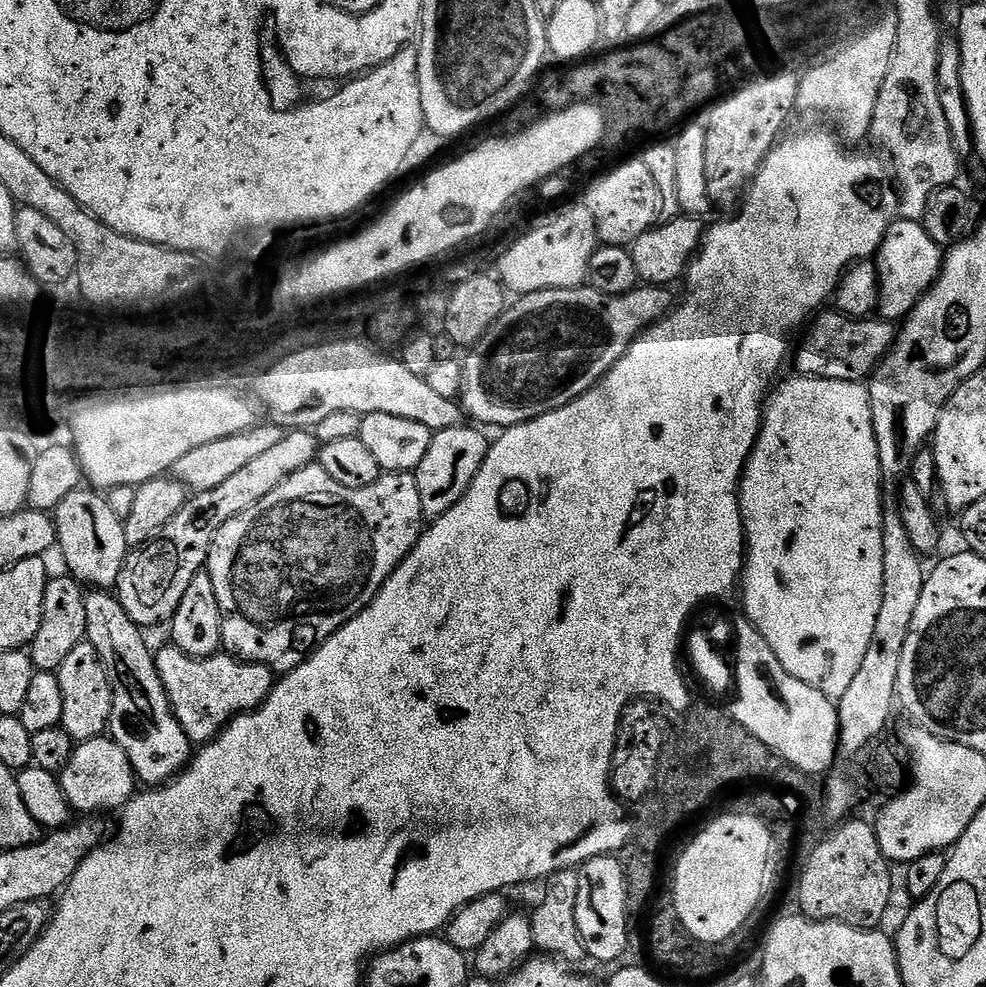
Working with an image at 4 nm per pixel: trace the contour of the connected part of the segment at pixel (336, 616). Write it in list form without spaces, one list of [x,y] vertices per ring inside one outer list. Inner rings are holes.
[[[319,463],[298,470],[298,474],[290,474],[290,478],[286,478],[286,482],[278,486],[278,490],[266,494],[266,498],[262,498],[258,506],[250,506],[250,510],[238,514],[238,518],[230,518],[230,522],[226,522],[222,530],[218,530],[210,546],[206,571],[210,582],[214,582],[218,610],[222,610],[220,643],[223,651],[238,660],[246,661],[247,664],[266,666],[273,674],[287,674],[294,671],[298,666],[302,666],[302,662],[306,662],[317,648],[322,647],[339,628],[346,626],[358,613],[366,610],[366,606],[370,606],[372,599],[383,590],[390,574],[394,574],[396,567],[414,550],[414,546],[424,535],[425,527],[422,494],[418,494],[418,482],[411,472],[384,472],[370,486],[362,486],[362,490],[350,490],[346,486],[341,486],[339,482],[334,482],[334,478],[330,478],[330,474],[326,474],[326,470],[322,470]]]

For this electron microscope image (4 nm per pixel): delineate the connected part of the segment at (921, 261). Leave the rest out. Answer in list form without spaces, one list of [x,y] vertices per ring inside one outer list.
[[[897,218],[874,257],[876,273],[880,279],[879,315],[893,322],[907,318],[917,302],[932,288],[933,282],[940,277],[944,257],[941,245],[936,244],[930,234],[926,234],[921,221]]]

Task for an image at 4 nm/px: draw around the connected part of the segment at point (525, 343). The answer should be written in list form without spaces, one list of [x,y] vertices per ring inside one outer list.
[[[591,286],[551,288],[519,297],[516,305],[505,307],[504,313],[486,330],[482,339],[467,349],[463,357],[464,377],[458,401],[477,425],[493,424],[496,430],[525,424],[542,414],[550,414],[582,394],[586,394],[626,354],[640,333],[663,320],[674,307],[673,289],[668,286],[638,286],[621,296],[603,296]]]

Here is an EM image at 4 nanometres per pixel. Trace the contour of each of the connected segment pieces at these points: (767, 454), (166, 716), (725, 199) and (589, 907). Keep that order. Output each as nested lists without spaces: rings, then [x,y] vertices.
[[[799,374],[793,375],[793,377],[793,380],[788,380],[785,384],[783,382],[777,383],[771,389],[764,405],[764,420],[760,424],[760,437],[756,439],[754,450],[744,467],[744,474],[740,477],[740,513],[744,519],[744,543],[746,545],[742,573],[742,592],[744,588],[744,608],[742,608],[742,612],[743,615],[747,616],[748,622],[759,630],[762,638],[766,638],[770,650],[774,650],[774,658],[778,658],[778,662],[782,662],[786,671],[794,678],[798,678],[798,682],[806,682],[806,686],[814,686],[814,690],[818,690],[834,702],[838,702],[842,698],[842,694],[846,694],[846,689],[850,687],[850,681],[854,679],[854,674],[858,674],[858,666],[862,666],[862,658],[866,658],[870,638],[874,638],[874,622],[878,622],[878,610],[882,607],[882,558],[884,557],[882,554],[882,526],[884,525],[884,513],[882,511],[882,481],[880,479],[878,442],[874,434],[874,418],[870,410],[870,394],[868,393],[867,383],[859,380],[827,380],[817,376],[801,376]]]
[[[92,590],[85,595],[86,600],[86,640],[98,650],[100,659],[108,669],[108,681],[112,683],[112,717],[108,723],[108,732],[113,740],[126,750],[126,758],[130,758],[130,766],[134,770],[137,781],[148,788],[158,788],[169,780],[180,775],[188,767],[188,761],[194,755],[191,738],[182,730],[174,710],[170,706],[170,698],[162,686],[162,678],[158,678],[156,657],[153,649],[148,649],[144,641],[145,633],[126,614],[119,599],[108,590]]]
[[[784,70],[779,74],[765,74],[759,78],[749,79],[743,86],[737,87],[731,94],[725,95],[707,109],[709,112],[708,120],[706,119],[706,182],[710,198],[717,209],[735,209],[741,203],[742,197],[764,164],[764,159],[777,147],[782,136],[780,131],[783,130],[784,123],[791,118],[792,111],[797,111],[799,99],[799,79],[791,71]]]
[[[615,855],[596,856],[578,869],[578,934],[589,957],[612,964],[624,956],[628,948],[627,890],[623,870]]]

